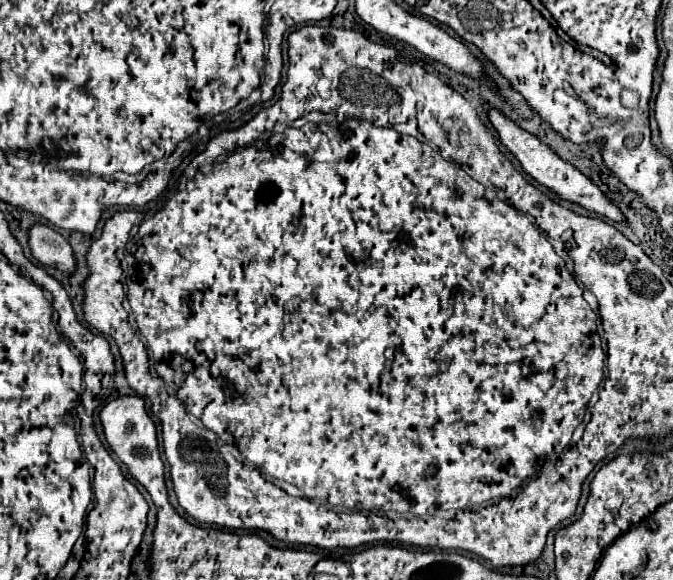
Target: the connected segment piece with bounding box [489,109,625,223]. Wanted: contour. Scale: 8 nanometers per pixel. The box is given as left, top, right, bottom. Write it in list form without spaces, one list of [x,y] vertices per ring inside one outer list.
[[[489,109],[489,119],[491,119],[493,127],[497,129],[503,145],[519,159],[523,171],[529,173],[537,183],[541,183],[541,185],[545,185],[547,189],[551,189],[551,191],[553,191],[559,199],[563,199],[563,201],[577,203],[577,205],[581,205],[583,209],[595,211],[597,215],[607,217],[607,219],[615,221],[615,223],[623,223],[623,221],[625,221],[625,219],[623,219],[623,213],[621,213],[615,205],[611,205],[611,201],[607,201],[607,197],[603,197],[603,191],[599,191],[597,185],[593,185],[593,183],[591,183],[583,173],[579,173],[573,165],[565,163],[559,155],[555,155],[545,143],[541,143],[537,137],[533,137],[533,135],[529,135],[527,131],[523,131],[521,127],[517,127],[513,121],[509,121],[507,117],[503,117],[501,111],[497,111],[497,109]]]

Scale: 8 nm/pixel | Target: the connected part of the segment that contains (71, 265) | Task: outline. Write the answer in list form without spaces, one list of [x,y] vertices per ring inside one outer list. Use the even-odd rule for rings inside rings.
[[[35,225],[29,233],[29,245],[33,251],[33,257],[49,267],[55,267],[59,271],[73,273],[77,263],[71,245],[61,237],[61,233],[51,231],[45,225]]]

